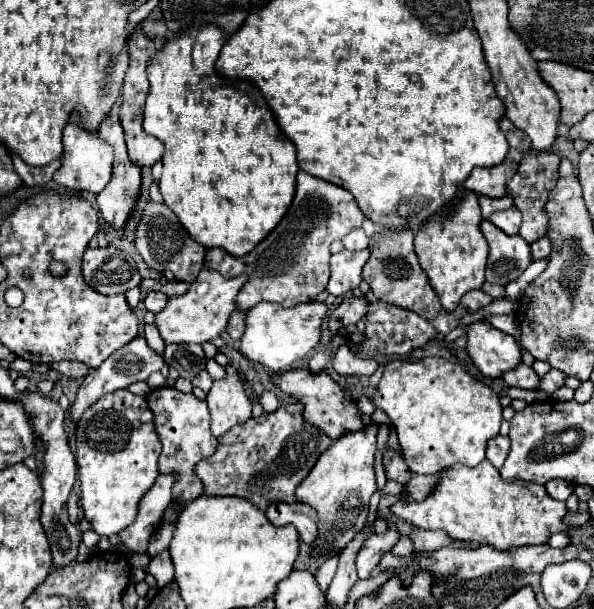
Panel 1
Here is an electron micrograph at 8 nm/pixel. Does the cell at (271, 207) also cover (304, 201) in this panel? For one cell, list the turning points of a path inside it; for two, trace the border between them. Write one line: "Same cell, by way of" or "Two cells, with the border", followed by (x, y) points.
Two cells, with the border (258, 245), (273, 232), (273, 229), (277, 228), (277, 225), (287, 214), (295, 198), (296, 178), (300, 170)

